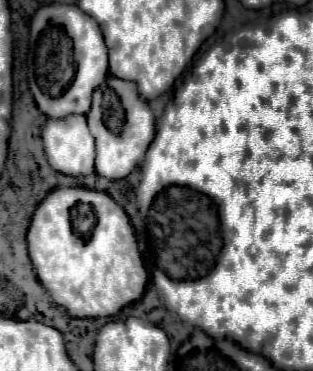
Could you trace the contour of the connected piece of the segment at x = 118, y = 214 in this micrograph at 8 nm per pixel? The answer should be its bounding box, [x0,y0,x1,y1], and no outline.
[26,187,146,319]

